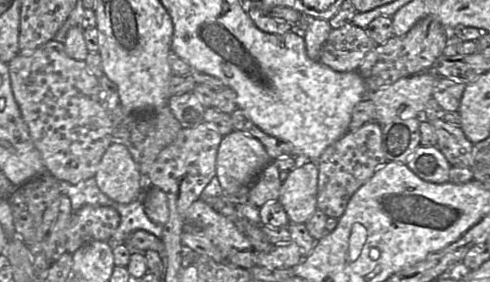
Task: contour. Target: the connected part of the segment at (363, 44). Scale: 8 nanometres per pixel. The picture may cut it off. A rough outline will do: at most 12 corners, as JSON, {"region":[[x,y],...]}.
{"region":[[332,29],[320,62],[357,71],[377,44],[365,29]]}

